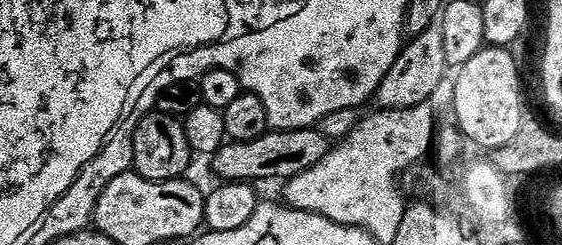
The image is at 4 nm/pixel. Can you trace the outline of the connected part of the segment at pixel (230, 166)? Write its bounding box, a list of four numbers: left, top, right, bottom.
[210,128,332,184]

